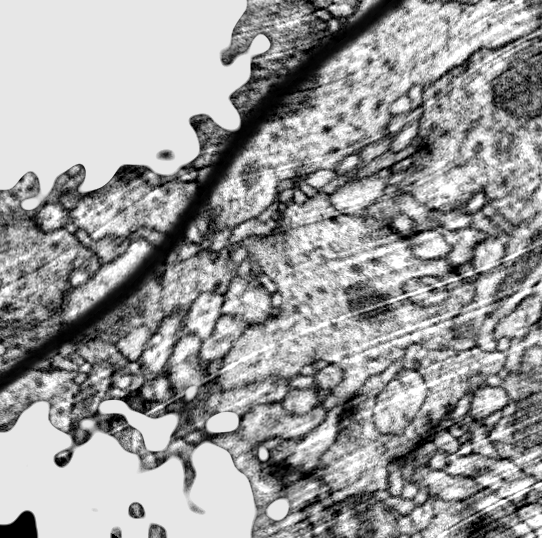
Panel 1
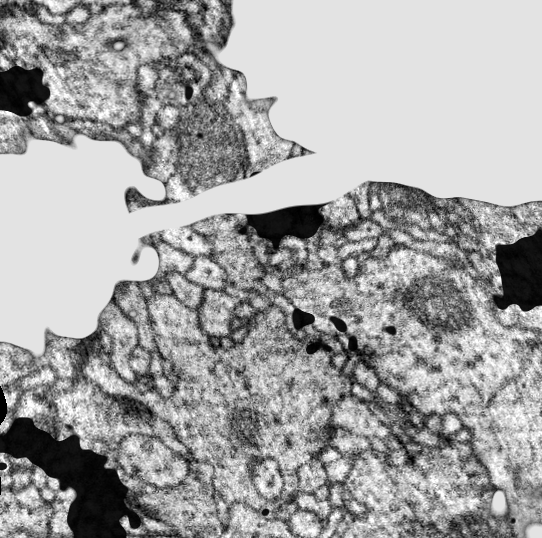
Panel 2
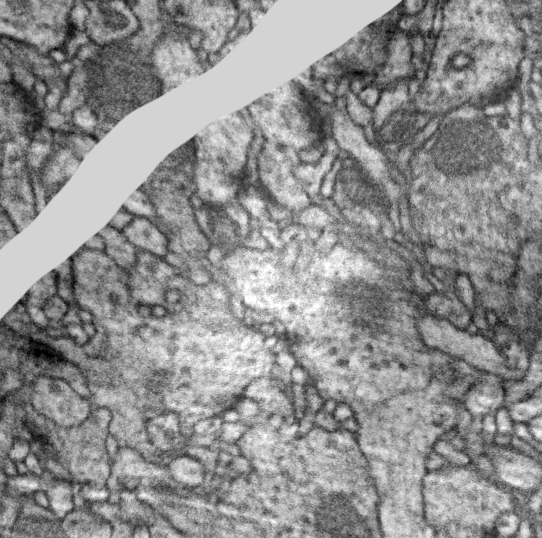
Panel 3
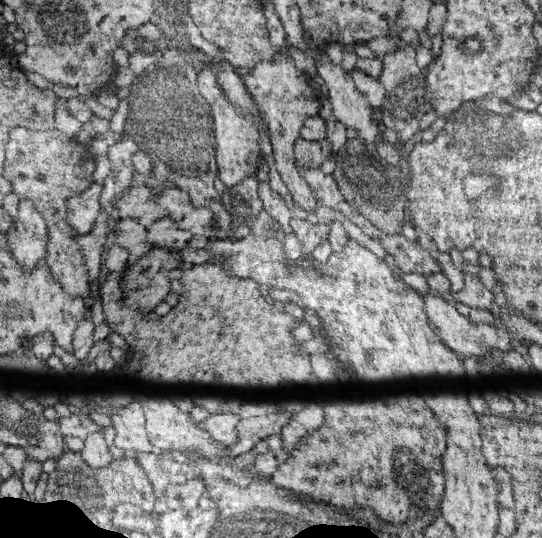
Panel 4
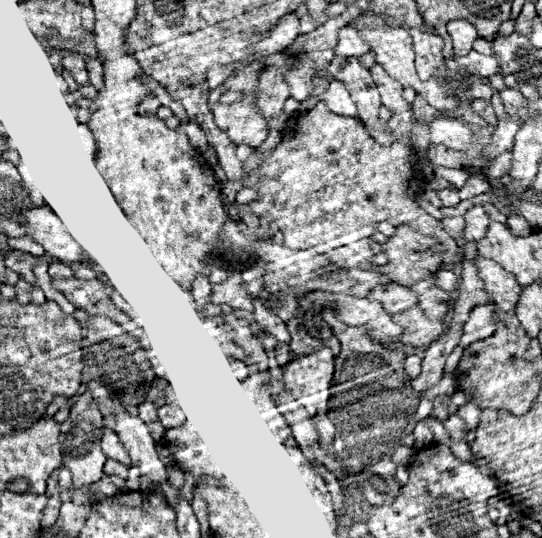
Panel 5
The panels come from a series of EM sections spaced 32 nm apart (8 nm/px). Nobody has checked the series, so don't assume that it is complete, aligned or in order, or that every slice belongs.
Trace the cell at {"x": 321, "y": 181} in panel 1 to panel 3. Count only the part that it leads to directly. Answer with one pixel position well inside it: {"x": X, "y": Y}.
{"x": 287, "y": 364}

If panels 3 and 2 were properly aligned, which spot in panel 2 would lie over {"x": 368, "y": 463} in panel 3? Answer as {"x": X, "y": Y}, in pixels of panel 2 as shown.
{"x": 490, "y": 472}

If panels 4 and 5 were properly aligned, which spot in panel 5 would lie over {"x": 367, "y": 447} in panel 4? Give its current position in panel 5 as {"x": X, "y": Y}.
{"x": 210, "y": 25}

